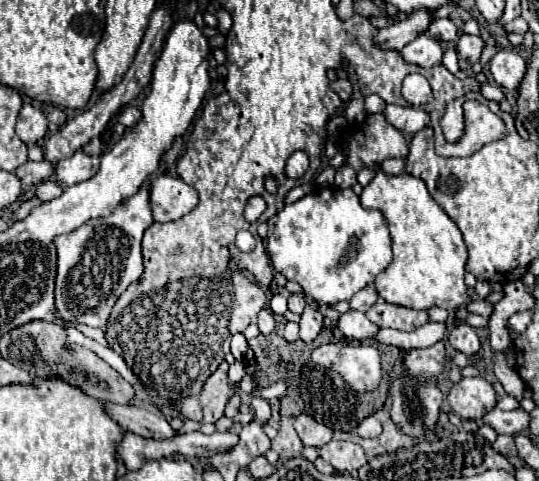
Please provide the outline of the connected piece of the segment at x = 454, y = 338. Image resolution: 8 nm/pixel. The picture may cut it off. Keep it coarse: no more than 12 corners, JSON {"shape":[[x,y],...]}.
{"shape":[[469,324],[449,332],[449,344],[471,356],[479,354],[475,330]]}

